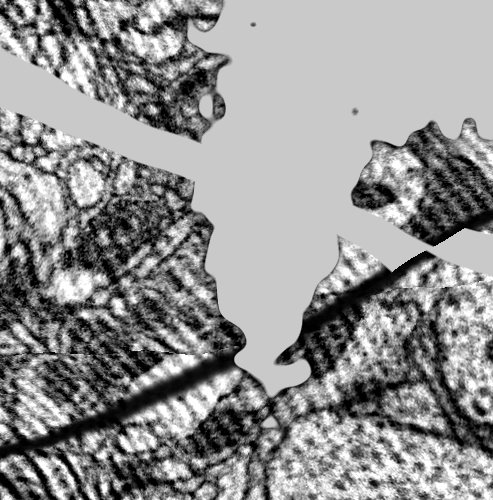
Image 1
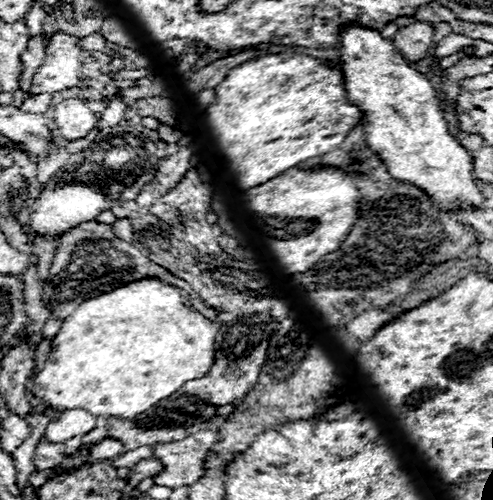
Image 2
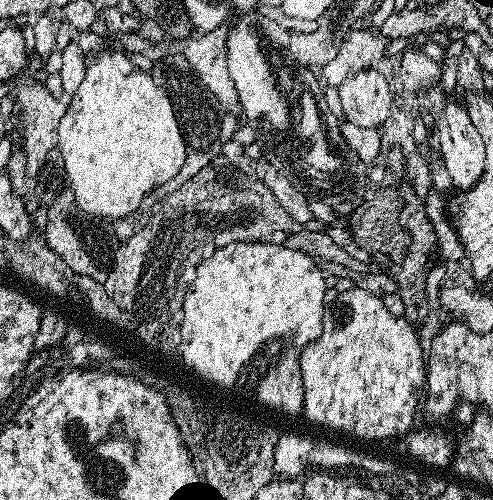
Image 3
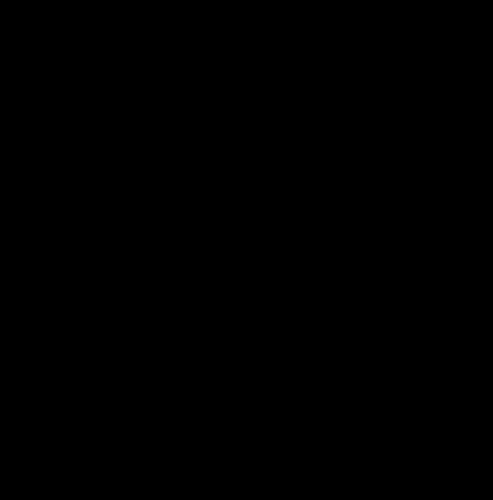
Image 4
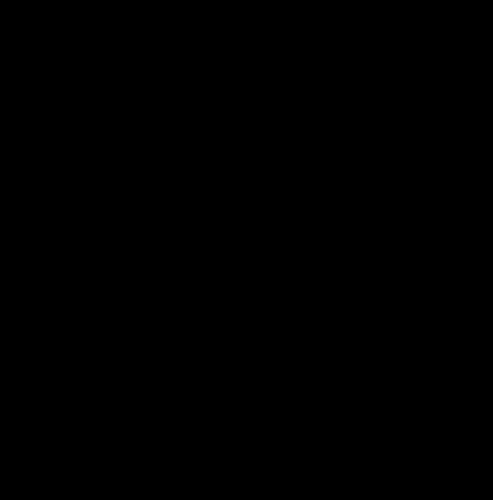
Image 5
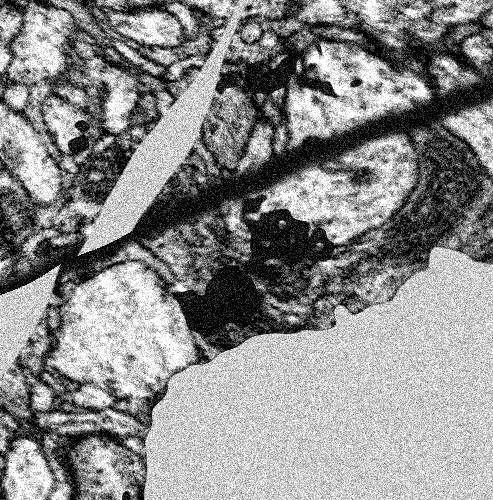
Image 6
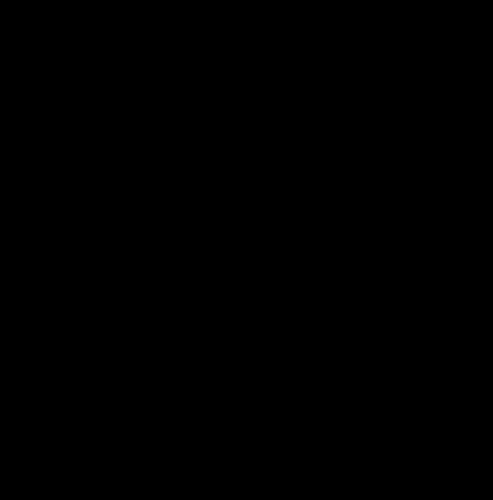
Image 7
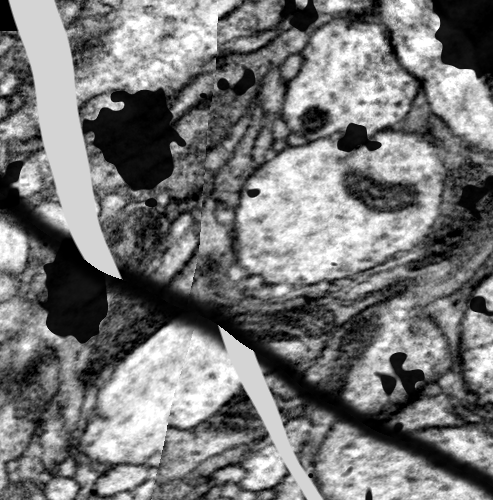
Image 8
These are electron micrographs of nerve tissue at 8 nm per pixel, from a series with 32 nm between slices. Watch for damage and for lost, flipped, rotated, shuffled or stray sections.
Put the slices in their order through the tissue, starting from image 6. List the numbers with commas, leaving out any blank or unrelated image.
6, 1, 2, 8, 3

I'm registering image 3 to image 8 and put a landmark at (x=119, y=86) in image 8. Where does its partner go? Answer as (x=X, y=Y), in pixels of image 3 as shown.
(x=490, y=177)

